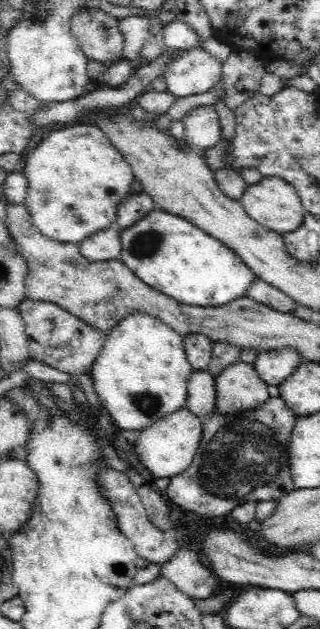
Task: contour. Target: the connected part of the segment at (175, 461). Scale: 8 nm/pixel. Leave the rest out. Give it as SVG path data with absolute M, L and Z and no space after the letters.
M186 407L178 409L140 432L134 444L137 457L153 477L174 477L190 467L198 451L202 434L202 418L191 413Z

